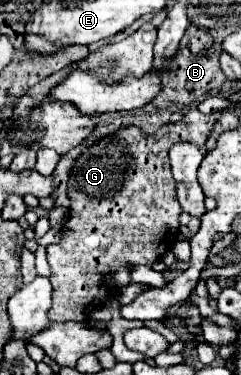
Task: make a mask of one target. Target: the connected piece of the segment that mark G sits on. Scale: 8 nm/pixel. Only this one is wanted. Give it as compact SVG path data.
M198 109L186 111L182 121L186 123L170 123L158 129L154 135L144 135L136 127L120 129L116 135L110 135L96 145L92 145L74 165L72 169L72 181L70 181L70 219L64 225L66 231L60 231L60 243L48 245L48 263L52 269L52 309L48 311L50 321L66 323L66 321L84 321L88 313L96 303L102 303L106 299L106 291L102 287L110 287L110 277L118 273L120 267L126 267L132 271L138 265L148 265L156 259L160 259L166 251L172 249L178 233L178 217L182 213L180 203L176 199L176 181L170 171L170 159L168 151L170 145L176 145L178 141L194 141L194 145L204 147L206 139L210 137L210 131L214 123L218 121L218 115L222 111L214 111L212 115L202 115Z

